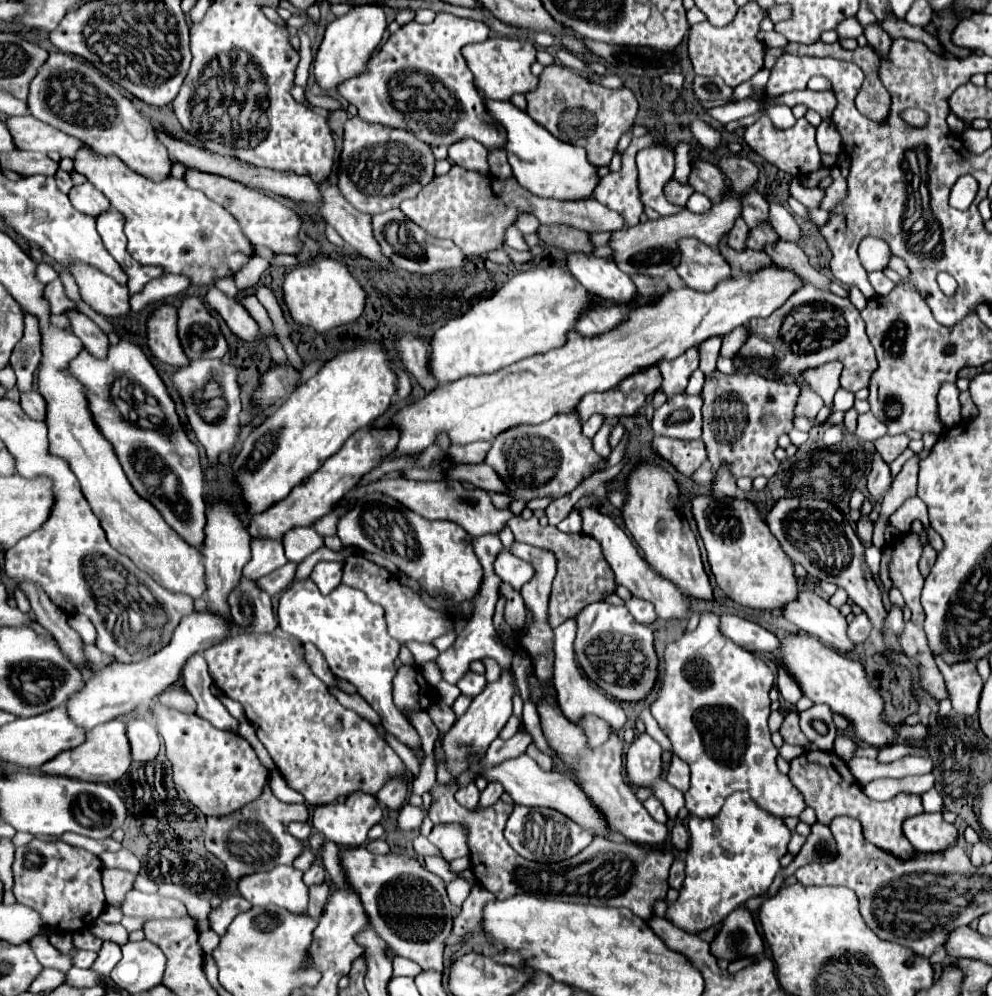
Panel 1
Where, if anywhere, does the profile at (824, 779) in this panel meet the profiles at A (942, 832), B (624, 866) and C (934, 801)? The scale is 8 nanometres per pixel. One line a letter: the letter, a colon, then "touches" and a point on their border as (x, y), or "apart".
A: touches (905, 834)
B: apart
C: touches (922, 803)

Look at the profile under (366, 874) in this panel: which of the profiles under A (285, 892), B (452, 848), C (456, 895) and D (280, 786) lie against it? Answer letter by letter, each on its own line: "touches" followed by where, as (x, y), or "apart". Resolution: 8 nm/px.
A: apart
B: apart
C: touches (448, 897)
D: apart

